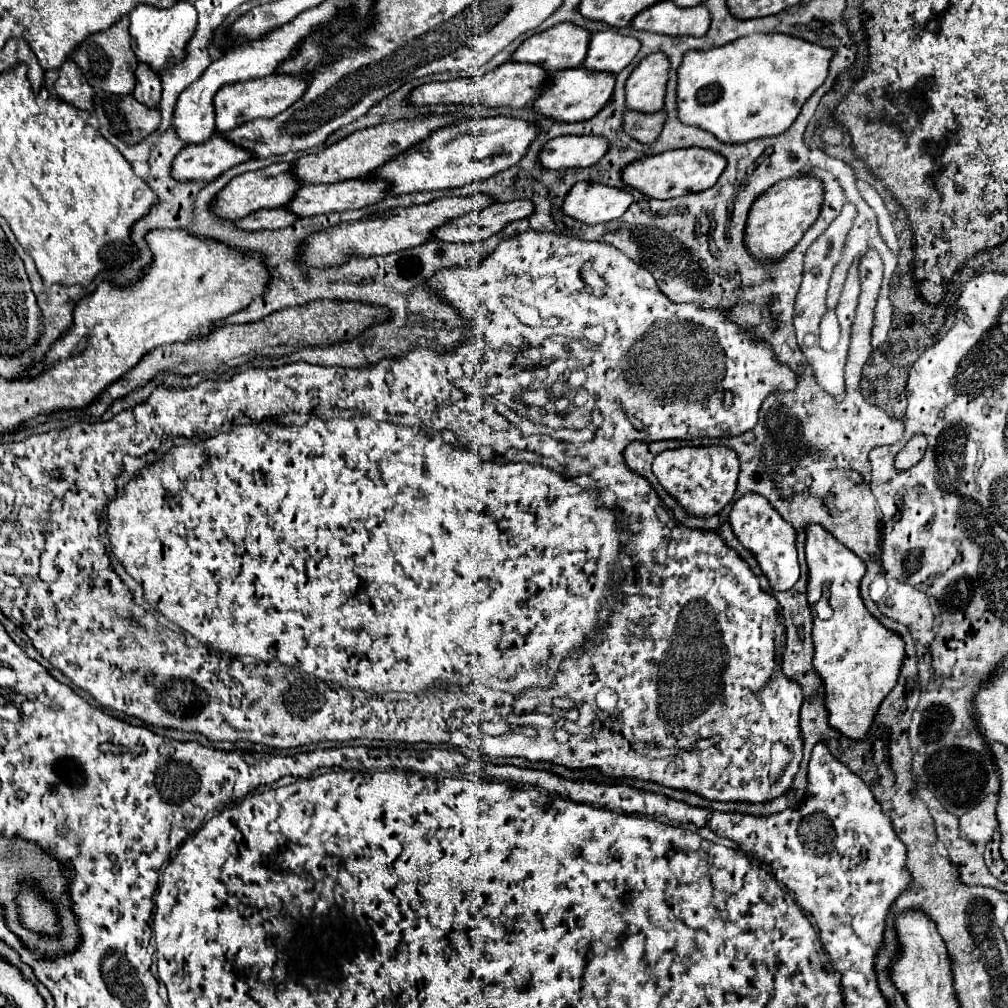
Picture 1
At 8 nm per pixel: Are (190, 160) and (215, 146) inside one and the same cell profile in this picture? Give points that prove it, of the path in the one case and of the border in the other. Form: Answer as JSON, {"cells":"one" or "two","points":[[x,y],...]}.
{"cells":"one","points":[[193,164],[200,151]]}

